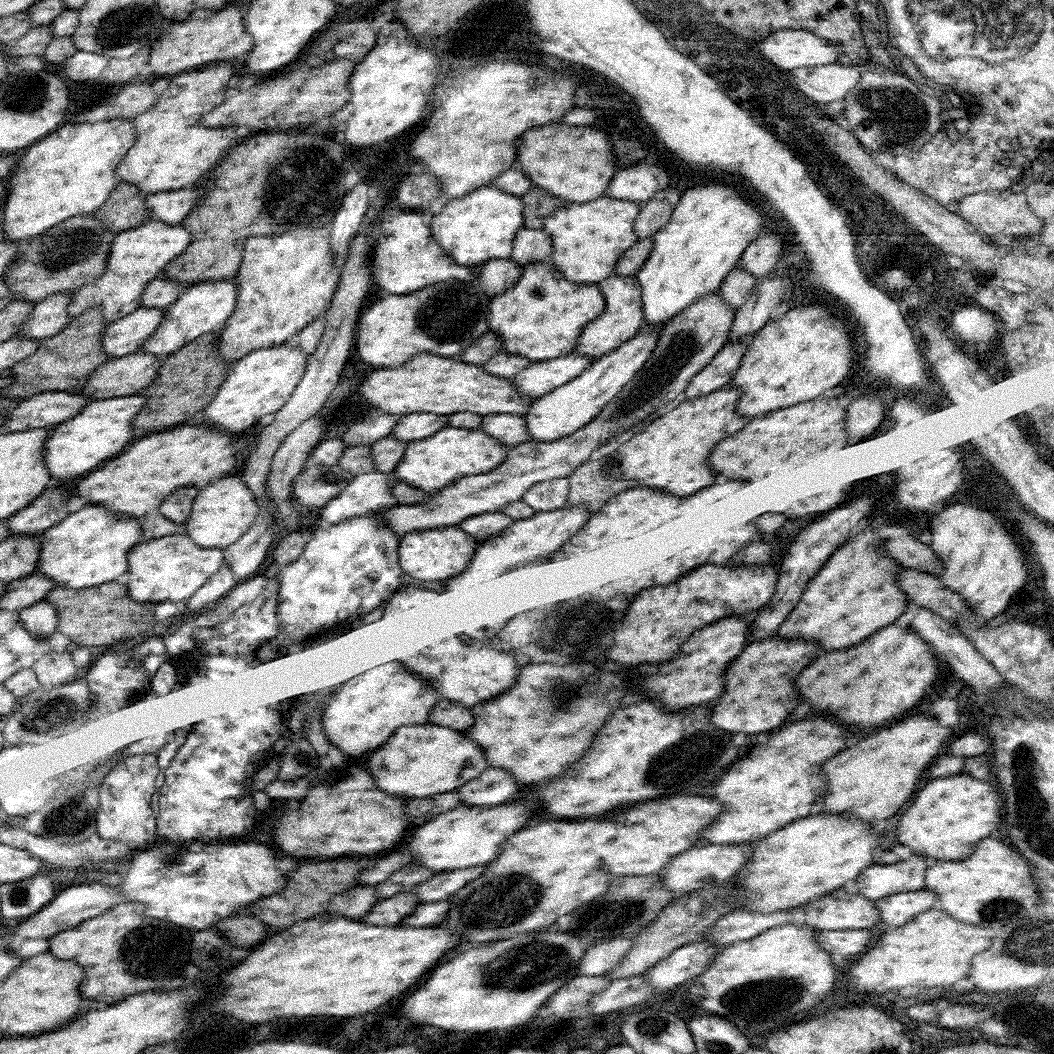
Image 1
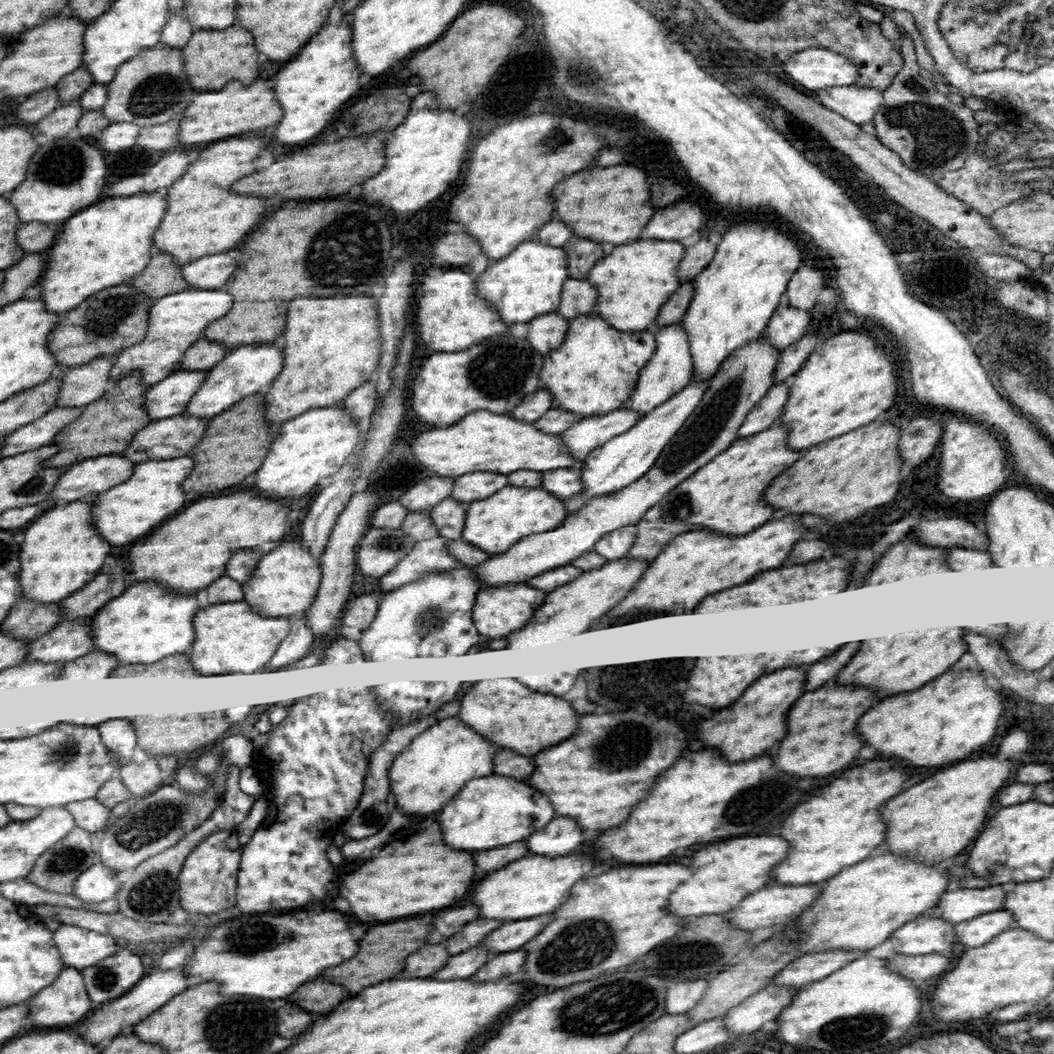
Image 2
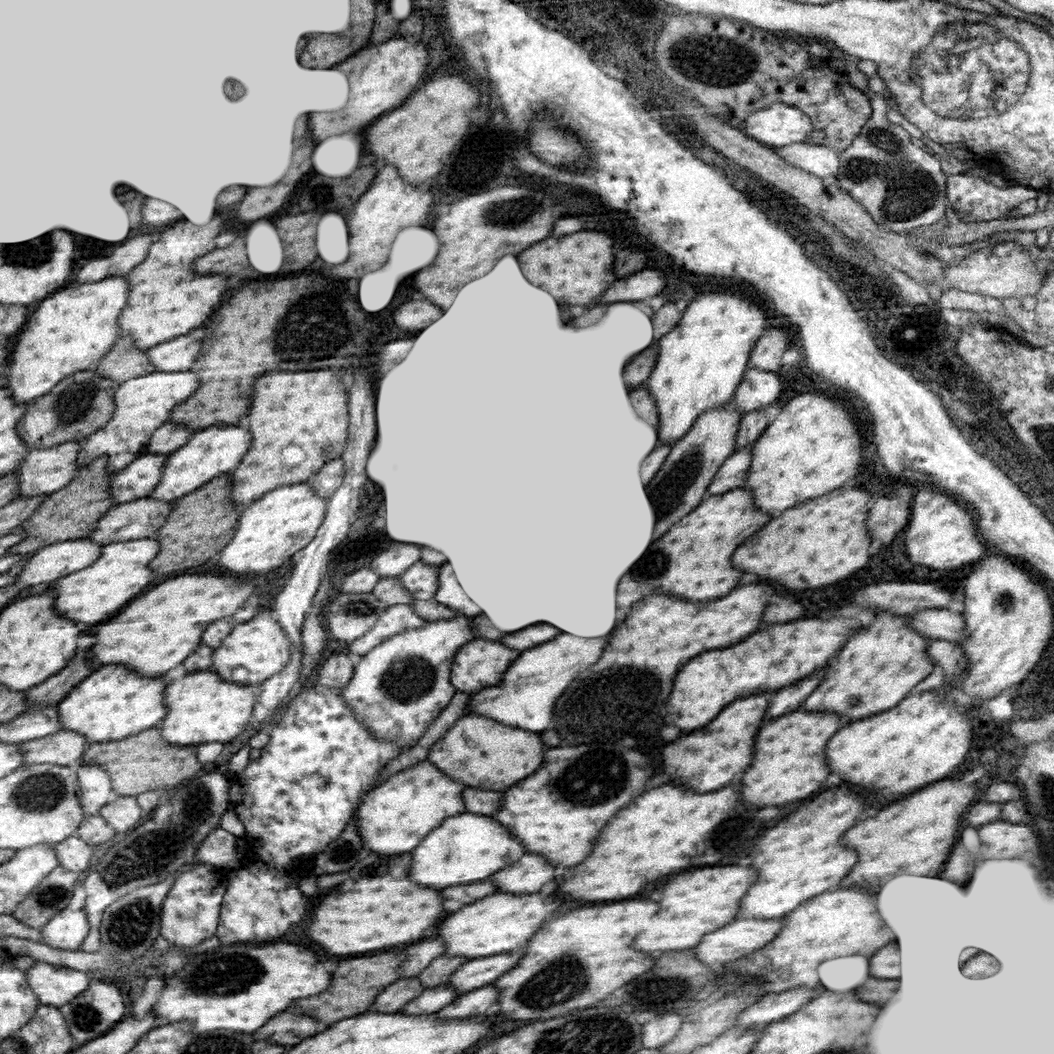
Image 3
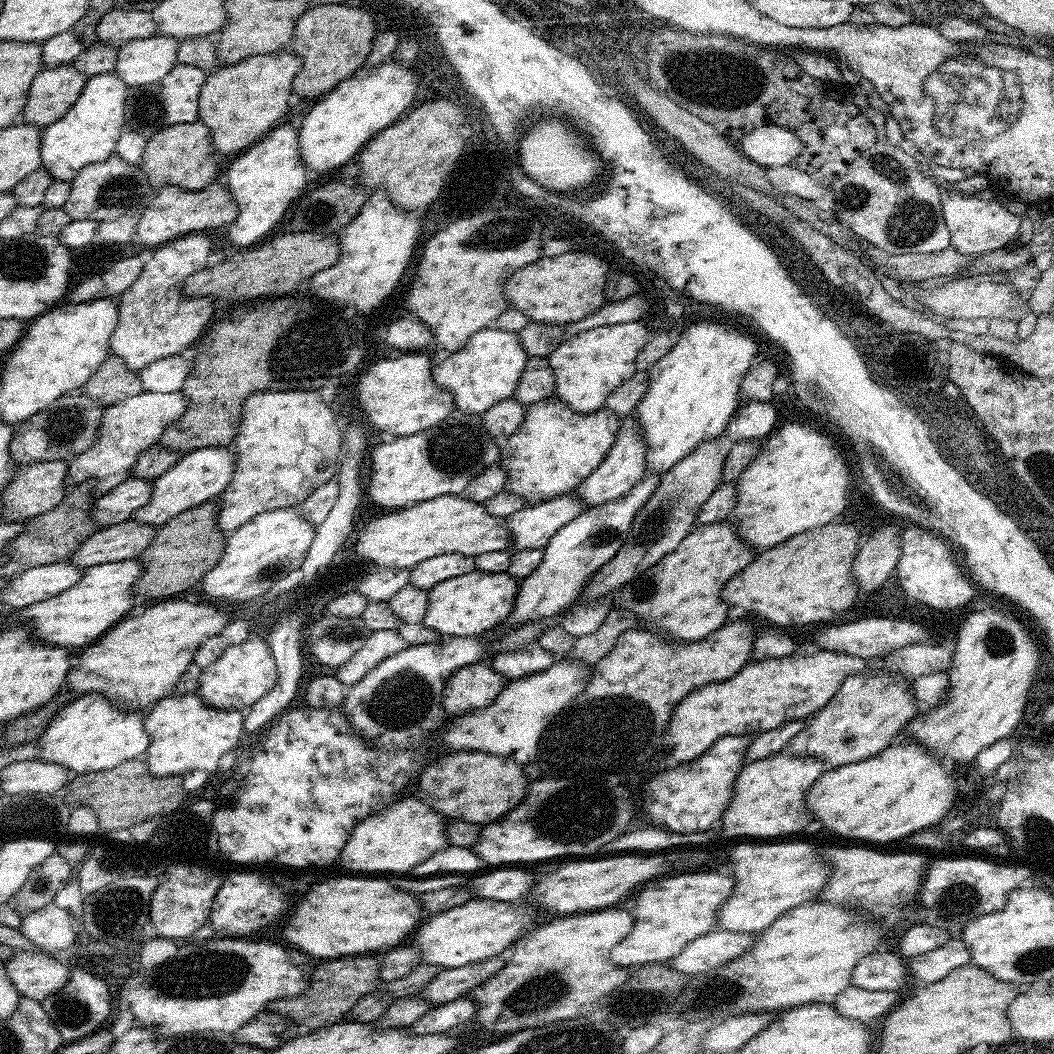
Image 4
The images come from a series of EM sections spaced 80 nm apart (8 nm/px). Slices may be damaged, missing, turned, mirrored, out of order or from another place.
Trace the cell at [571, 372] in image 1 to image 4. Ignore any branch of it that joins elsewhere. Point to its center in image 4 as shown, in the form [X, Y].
[535, 527]

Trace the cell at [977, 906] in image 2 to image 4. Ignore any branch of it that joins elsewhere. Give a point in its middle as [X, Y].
[921, 940]

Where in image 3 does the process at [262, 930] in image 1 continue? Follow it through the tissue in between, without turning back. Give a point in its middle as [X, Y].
[289, 1029]

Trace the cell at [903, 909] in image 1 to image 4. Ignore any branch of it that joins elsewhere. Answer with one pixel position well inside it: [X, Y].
[934, 966]

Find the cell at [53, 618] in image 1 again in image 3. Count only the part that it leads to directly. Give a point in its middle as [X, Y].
[96, 784]

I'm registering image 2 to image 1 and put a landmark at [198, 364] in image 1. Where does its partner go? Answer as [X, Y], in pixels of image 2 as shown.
[255, 422]

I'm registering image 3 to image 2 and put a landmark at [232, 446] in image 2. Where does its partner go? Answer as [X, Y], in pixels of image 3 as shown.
[210, 522]

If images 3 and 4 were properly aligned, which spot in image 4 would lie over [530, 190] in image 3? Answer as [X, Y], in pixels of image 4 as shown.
[531, 209]

